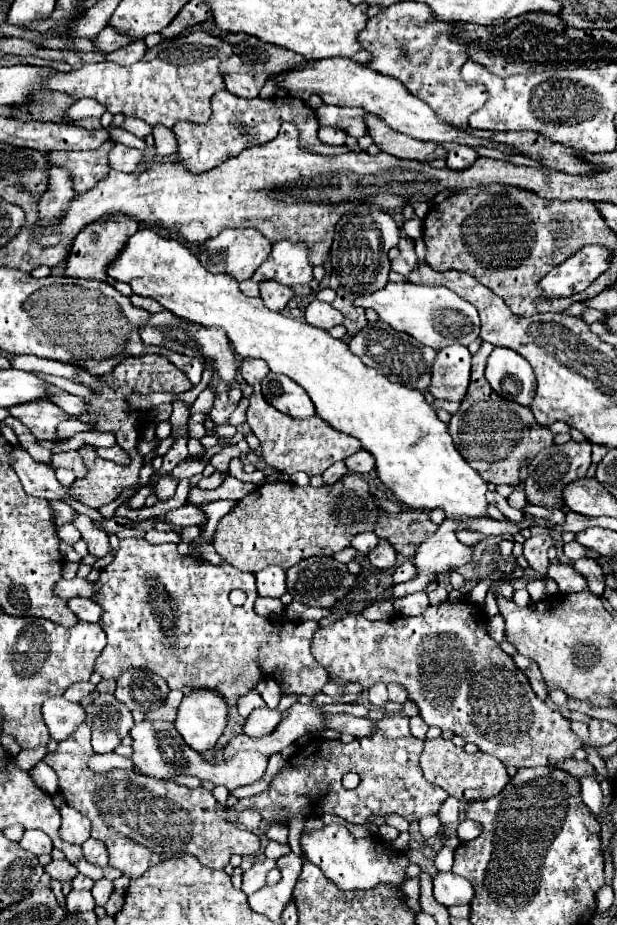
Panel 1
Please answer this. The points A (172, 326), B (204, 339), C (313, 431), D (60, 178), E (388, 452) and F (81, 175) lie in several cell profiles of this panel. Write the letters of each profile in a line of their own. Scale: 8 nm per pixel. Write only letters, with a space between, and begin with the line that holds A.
A B
C
D
E
F

